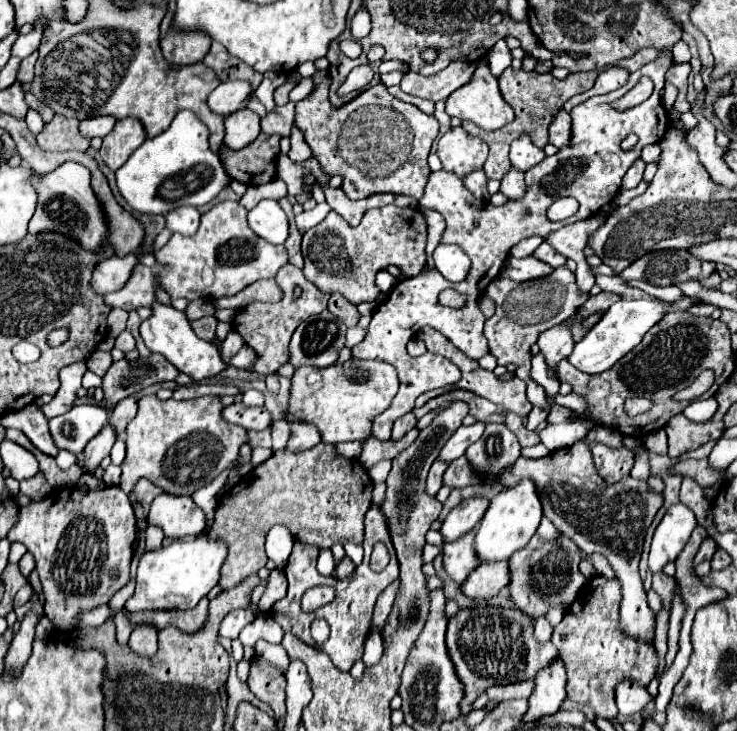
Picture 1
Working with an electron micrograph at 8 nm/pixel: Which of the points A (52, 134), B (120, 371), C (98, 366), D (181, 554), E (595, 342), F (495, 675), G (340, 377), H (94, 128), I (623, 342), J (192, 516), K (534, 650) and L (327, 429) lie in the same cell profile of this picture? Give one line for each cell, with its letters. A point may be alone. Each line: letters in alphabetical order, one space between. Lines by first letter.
A
B
C
D
E I
F K
G L
H
J

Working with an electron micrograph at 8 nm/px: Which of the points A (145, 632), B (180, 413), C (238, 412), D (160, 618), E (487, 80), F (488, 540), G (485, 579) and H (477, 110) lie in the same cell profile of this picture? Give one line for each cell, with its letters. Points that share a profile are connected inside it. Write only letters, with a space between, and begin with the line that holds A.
A
B
C
D
E H
F
G

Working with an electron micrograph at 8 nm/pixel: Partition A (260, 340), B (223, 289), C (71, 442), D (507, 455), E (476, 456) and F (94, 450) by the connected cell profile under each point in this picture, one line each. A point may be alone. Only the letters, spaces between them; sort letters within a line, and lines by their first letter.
A
B
C
D E
F

